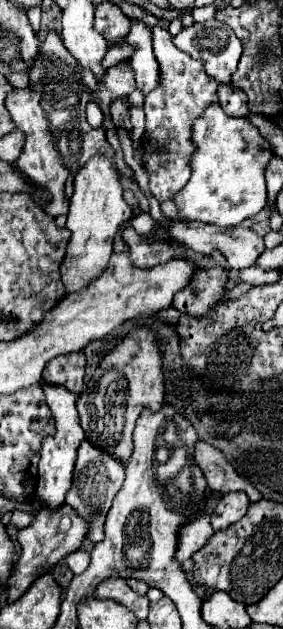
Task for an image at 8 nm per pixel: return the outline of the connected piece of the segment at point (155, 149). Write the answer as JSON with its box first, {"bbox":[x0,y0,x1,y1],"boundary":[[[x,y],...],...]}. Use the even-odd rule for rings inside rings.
{"bbox":[140,27,218,203],"boundary":[[[154,27],[152,43],[160,65],[160,83],[144,99],[146,125],[140,147],[144,149],[144,167],[150,175],[150,193],[162,203],[172,199],[190,179],[190,157],[196,151],[192,143],[192,125],[208,105],[218,103],[218,83],[206,75],[202,63],[174,47],[166,29]]]}

